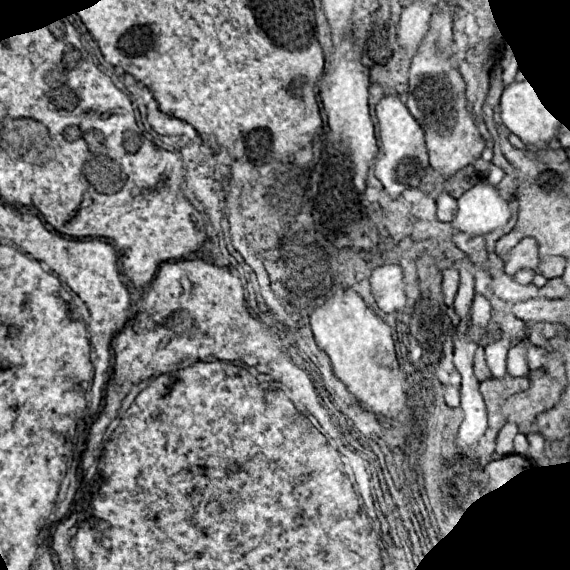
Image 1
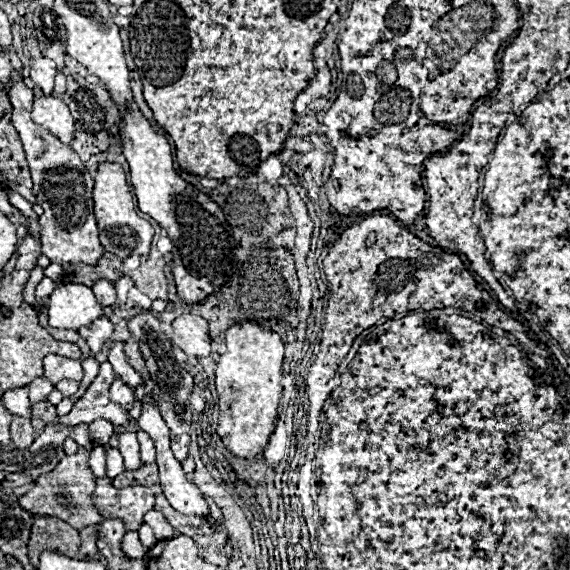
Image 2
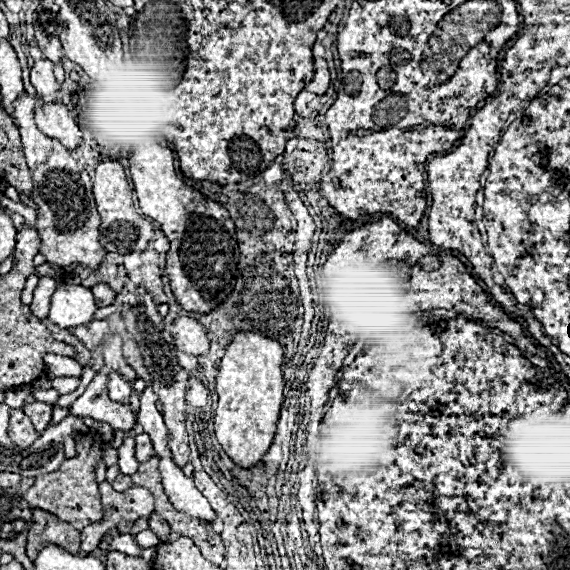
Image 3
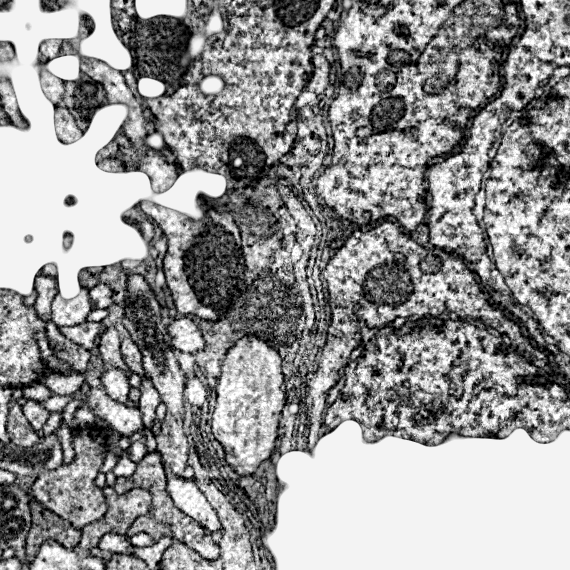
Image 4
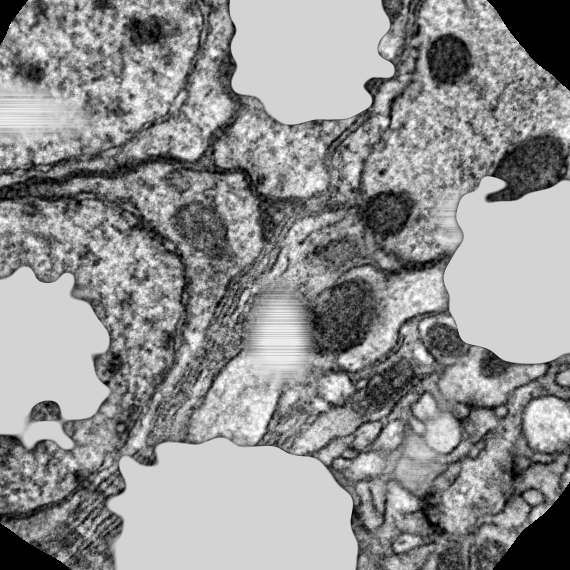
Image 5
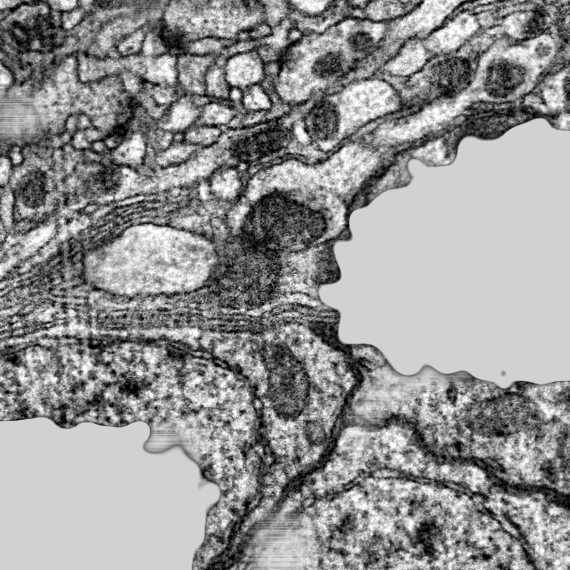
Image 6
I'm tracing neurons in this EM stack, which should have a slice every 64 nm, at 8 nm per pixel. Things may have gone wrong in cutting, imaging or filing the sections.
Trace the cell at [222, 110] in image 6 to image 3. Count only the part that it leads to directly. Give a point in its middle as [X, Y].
[113, 355]

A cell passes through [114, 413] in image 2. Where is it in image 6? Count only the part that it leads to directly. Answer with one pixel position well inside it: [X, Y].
[131, 153]

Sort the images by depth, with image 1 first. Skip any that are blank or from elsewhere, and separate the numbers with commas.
1, 2, 3, 4, 5, 6

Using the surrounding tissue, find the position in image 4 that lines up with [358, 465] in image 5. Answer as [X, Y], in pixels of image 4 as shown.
[117, 383]

